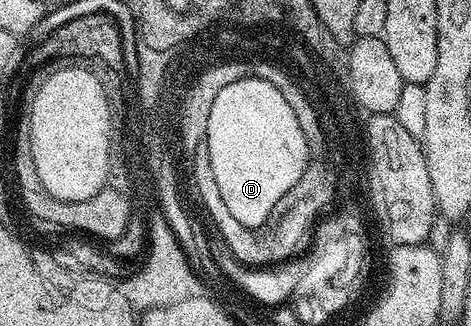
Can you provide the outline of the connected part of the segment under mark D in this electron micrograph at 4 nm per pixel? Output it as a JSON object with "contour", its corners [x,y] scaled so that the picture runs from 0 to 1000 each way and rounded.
{"contour":[[[520,233],[467,276],[452,304],[439,405],[461,583],[486,632],[486,656],[531,699],[565,684],[656,528],[650,414],[603,291],[571,245]]]}

